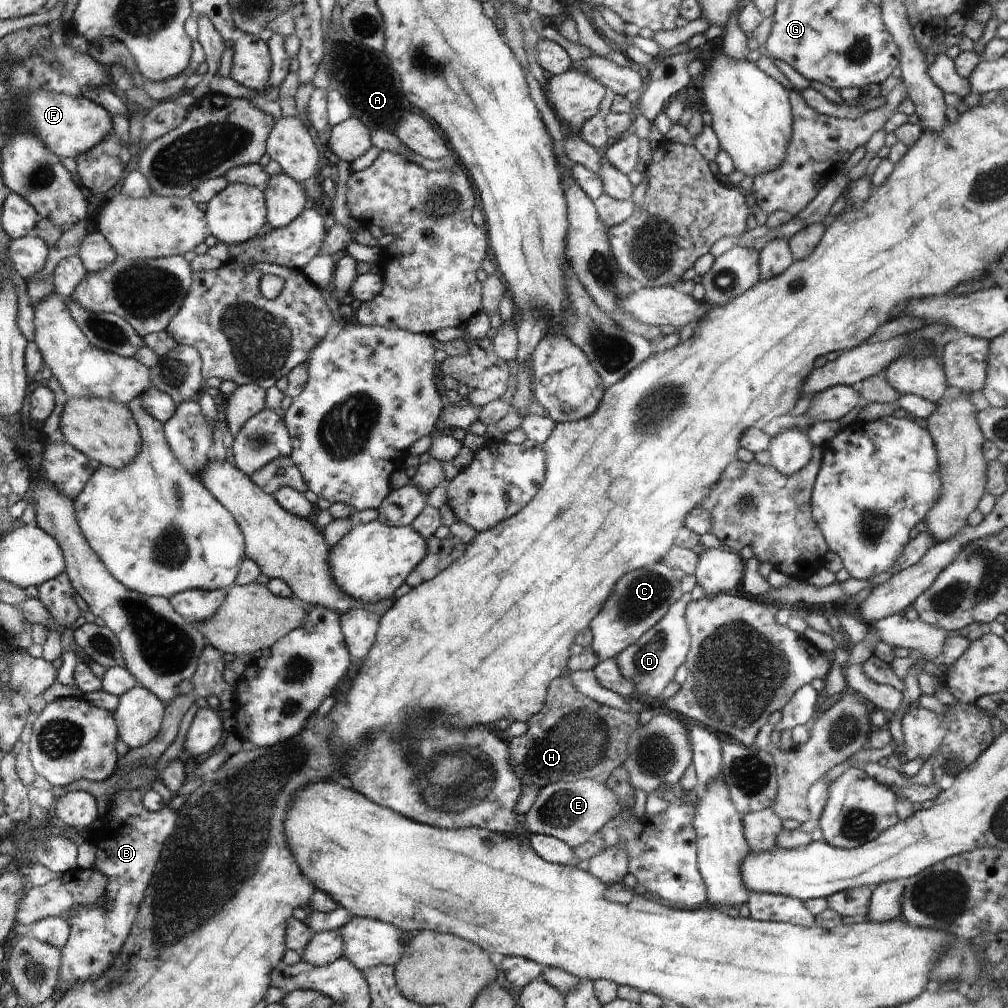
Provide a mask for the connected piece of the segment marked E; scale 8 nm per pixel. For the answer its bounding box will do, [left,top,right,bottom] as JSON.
[525,779,622,849]

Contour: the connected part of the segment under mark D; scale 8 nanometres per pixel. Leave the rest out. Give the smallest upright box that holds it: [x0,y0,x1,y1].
[615,593,693,698]

